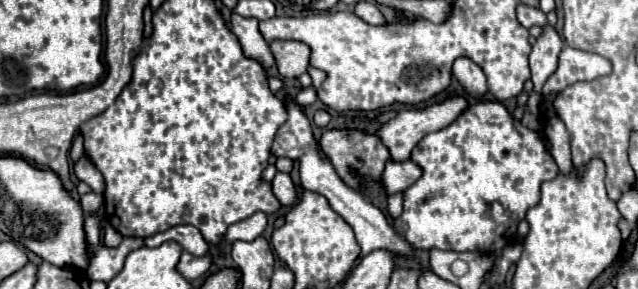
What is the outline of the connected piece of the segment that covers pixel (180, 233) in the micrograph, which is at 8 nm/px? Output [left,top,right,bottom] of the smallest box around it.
[144,225,208,257]

